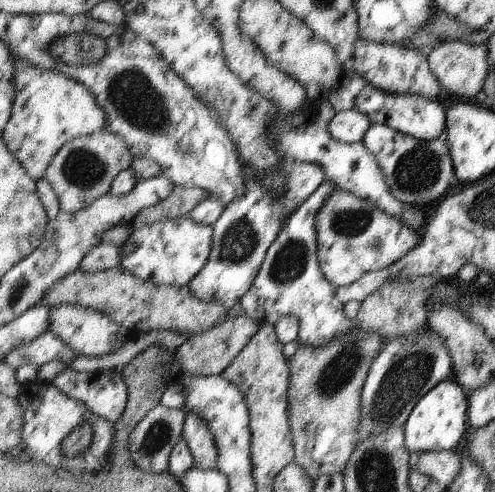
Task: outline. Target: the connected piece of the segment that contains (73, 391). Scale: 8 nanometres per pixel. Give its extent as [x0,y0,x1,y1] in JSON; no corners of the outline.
[52,366,127,424]

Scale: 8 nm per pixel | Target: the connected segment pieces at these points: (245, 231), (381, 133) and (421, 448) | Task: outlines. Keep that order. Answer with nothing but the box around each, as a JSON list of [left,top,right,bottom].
[[186,161,327,309],[362,122,455,210],[402,378,470,454]]

